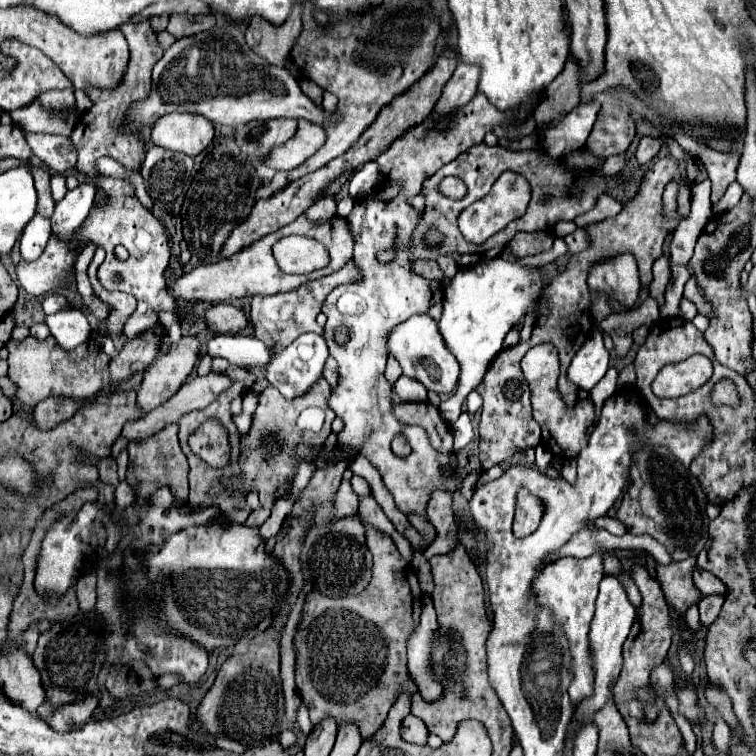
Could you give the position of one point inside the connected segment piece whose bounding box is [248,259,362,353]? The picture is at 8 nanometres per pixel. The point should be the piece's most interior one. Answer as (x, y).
(278, 319)

